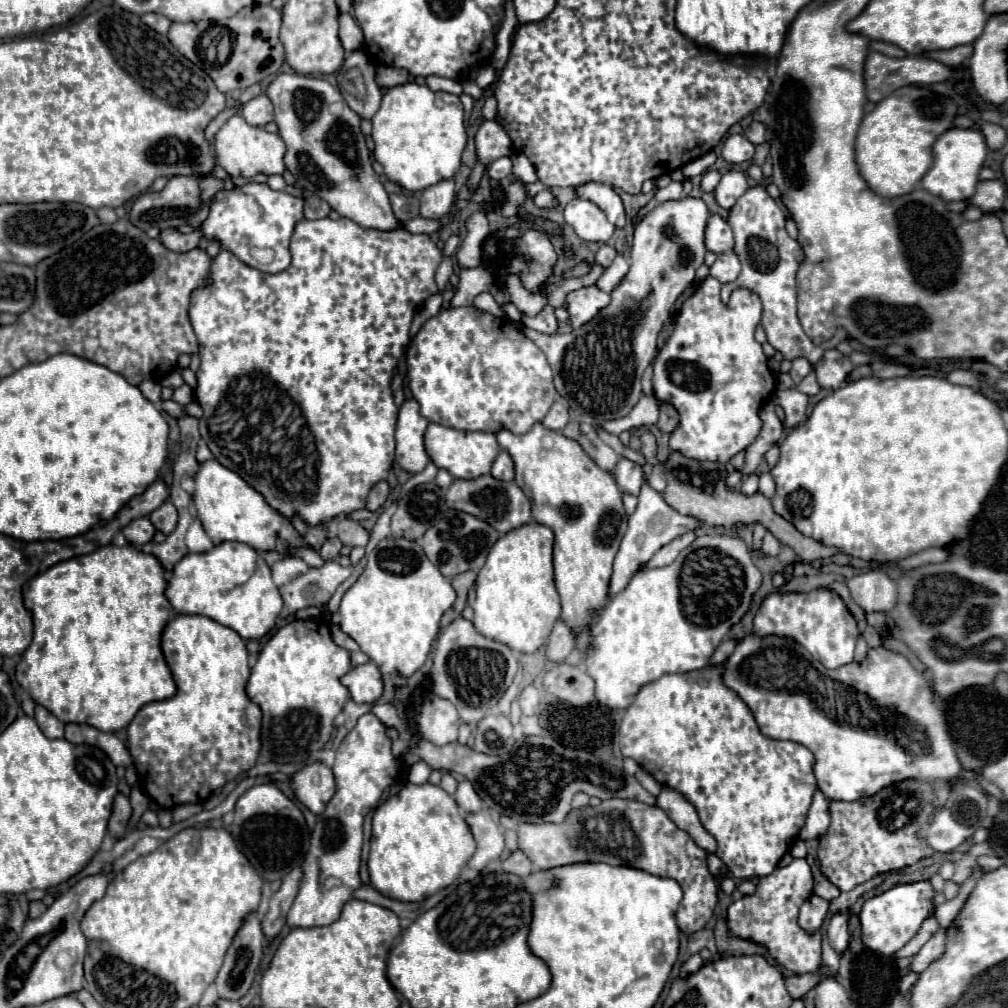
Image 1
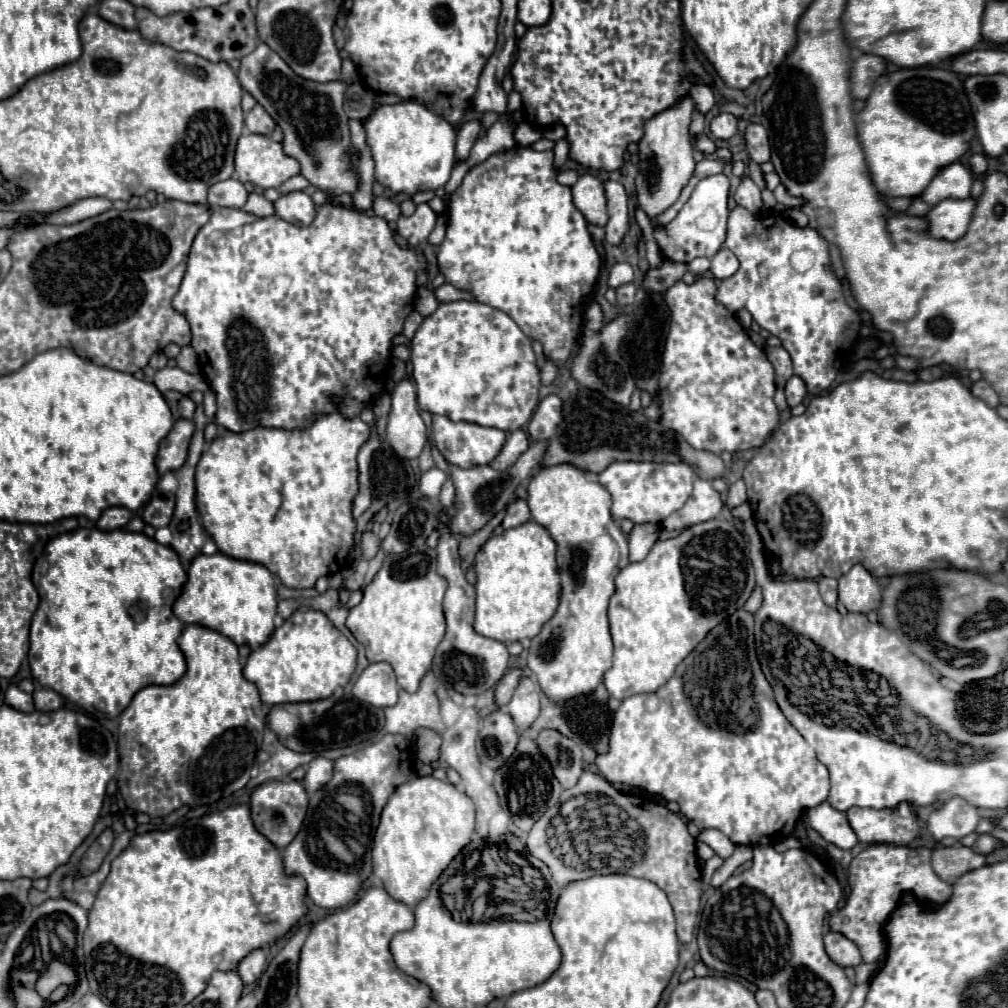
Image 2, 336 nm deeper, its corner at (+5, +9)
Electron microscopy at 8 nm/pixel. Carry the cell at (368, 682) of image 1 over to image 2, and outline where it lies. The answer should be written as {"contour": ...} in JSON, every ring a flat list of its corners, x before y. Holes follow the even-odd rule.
{"contour":[[386,662,370,664,356,680,352,694,376,708,394,706,398,700,398,682,392,666]]}

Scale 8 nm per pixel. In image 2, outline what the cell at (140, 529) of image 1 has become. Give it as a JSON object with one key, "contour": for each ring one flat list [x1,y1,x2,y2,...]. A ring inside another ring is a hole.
{"contour":[[114,506,114,508,106,508,100,518,96,520,96,526,100,530,116,530,116,528,124,528,130,518,134,516,134,512,126,510,126,508,120,508,120,506]]}

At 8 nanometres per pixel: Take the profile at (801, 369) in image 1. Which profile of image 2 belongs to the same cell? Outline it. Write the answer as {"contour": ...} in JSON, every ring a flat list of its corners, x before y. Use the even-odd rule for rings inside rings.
{"contour":[[782,346,768,348,766,352,768,352,768,360,772,362,772,366,776,370,776,382,778,382,778,386,782,386,792,376,792,360,790,360,790,354]]}

